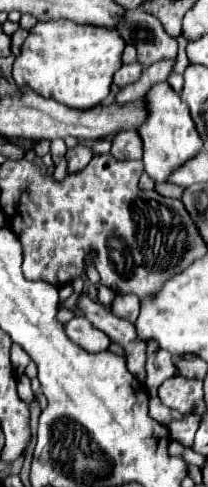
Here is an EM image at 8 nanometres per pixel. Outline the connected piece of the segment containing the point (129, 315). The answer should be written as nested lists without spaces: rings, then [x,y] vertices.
[[[116,294],[114,302],[112,302],[112,312],[118,318],[134,322],[140,312],[140,298],[132,296],[132,294]]]

